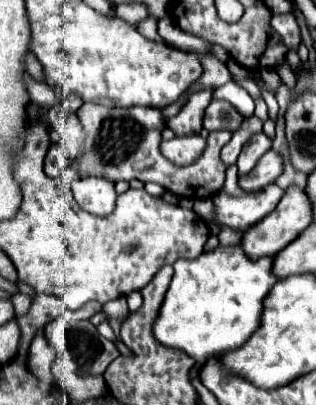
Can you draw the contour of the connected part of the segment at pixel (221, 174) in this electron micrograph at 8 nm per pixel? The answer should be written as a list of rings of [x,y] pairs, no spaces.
[[[84,103],[76,111],[80,125],[84,129],[82,141],[82,155],[78,155],[68,169],[72,169],[78,177],[94,175],[104,177],[110,181],[130,181],[140,179],[142,183],[158,183],[166,191],[174,193],[176,197],[190,197],[190,199],[204,199],[214,197],[218,189],[222,189],[226,179],[226,165],[220,159],[220,149],[230,141],[232,131],[212,131],[206,139],[206,149],[192,165],[178,167],[168,161],[160,153],[164,117],[160,109],[154,107],[104,107],[94,103]]]

